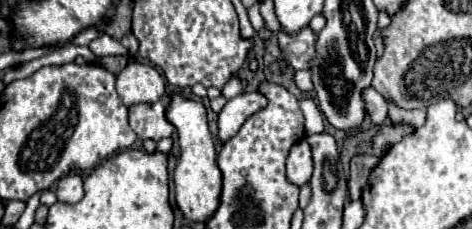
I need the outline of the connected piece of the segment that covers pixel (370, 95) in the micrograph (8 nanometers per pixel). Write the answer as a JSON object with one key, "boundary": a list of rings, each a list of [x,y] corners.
{"boundary":[[[367,87],[363,91],[363,103],[365,103],[365,109],[367,109],[369,117],[373,119],[373,123],[383,125],[387,121],[387,103],[385,103],[383,95],[377,93],[373,87]]]}

